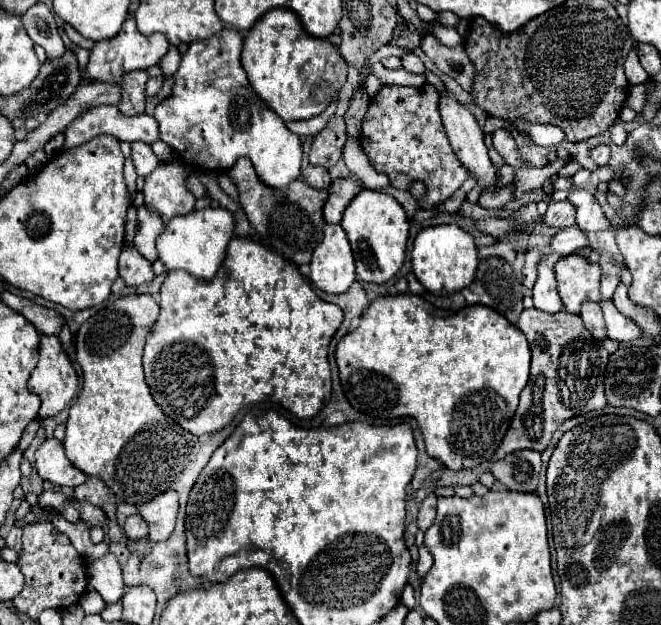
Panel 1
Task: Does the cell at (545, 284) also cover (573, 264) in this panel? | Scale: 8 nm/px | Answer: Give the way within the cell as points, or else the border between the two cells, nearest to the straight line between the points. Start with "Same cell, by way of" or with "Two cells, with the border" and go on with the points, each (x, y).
Two cells, with the border (558, 262), (555, 264), (554, 269), (557, 279), (557, 290), (559, 291), (559, 296), (563, 301), (564, 309)

